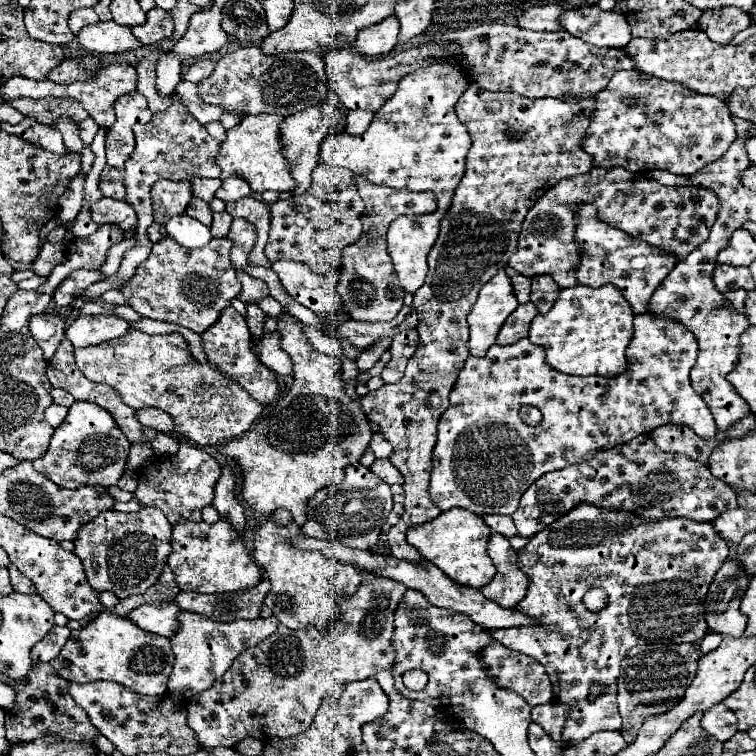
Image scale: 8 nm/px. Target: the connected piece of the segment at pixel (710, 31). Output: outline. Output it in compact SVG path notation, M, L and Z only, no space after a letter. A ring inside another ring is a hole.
M722 8L718 12L708 12L708 24L700 24L710 40L718 44L728 44L732 36L748 28L750 16L738 8Z

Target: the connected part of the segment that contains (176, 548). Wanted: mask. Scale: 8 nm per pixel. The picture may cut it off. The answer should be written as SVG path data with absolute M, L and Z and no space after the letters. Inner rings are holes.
M220 518L216 524L208 524L204 520L174 524L170 544L172 554L168 556L168 566L176 574L180 590L194 590L200 594L236 592L256 586L262 580L260 566L252 560L252 554L246 550L242 536L226 518Z

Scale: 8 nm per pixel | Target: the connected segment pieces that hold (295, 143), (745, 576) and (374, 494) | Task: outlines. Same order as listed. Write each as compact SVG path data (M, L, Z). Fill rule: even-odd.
M322 102L322 104L306 108L304 112L288 116L280 124L280 132L282 132L282 140L284 140L284 154L288 156L294 180L298 184L296 190L294 190L294 194L302 194L302 192L306 192L310 188L310 184L312 184L312 170L318 164L318 146L320 146L320 140L328 134L328 130L332 126L336 126L336 124L342 122L342 114L344 112L338 106Z
M726 560L716 572L706 596L706 622L710 632L742 636L746 616L740 612L740 600L752 576L736 560Z
M360 462L352 464L344 470L346 478L338 486L322 488L318 490L306 510L306 524L302 526L302 532L312 538L322 538L322 540L336 540L348 548L356 550L370 550L376 546L382 524L386 522L386 516L392 510L392 490L390 486L380 480L372 470L364 468Z

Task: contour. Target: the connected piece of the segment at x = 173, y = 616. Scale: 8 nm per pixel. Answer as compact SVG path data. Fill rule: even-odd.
M164 602L164 604L144 604L134 608L128 618L138 624L142 630L158 634L158 636L174 636L178 630L178 616L180 608L174 602Z

